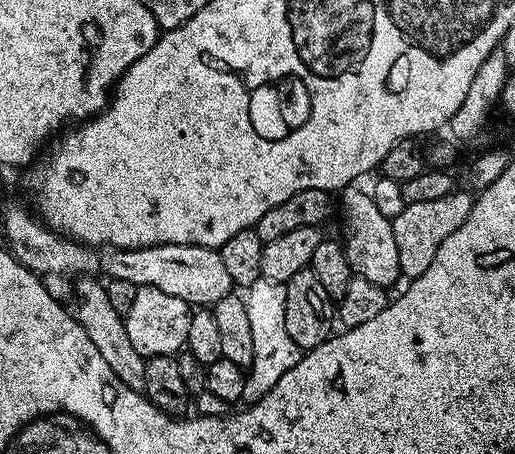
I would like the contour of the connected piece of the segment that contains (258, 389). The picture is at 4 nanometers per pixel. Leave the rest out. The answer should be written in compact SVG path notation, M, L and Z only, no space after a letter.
M268 279L258 280L247 288L245 305L249 316L250 331L254 340L254 363L245 374L243 395L245 404L252 404L274 387L278 380L300 361L302 350L286 334L286 284Z

